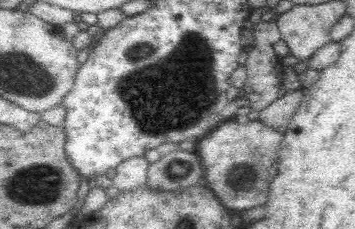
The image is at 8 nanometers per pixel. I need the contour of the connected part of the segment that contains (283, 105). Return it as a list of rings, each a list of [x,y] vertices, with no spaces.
[[[292,91],[282,95],[280,99],[276,99],[272,105],[268,105],[266,109],[260,111],[258,121],[266,123],[268,127],[286,133],[288,131],[288,123],[294,117],[294,113],[298,111],[298,107],[304,101],[304,91]]]

